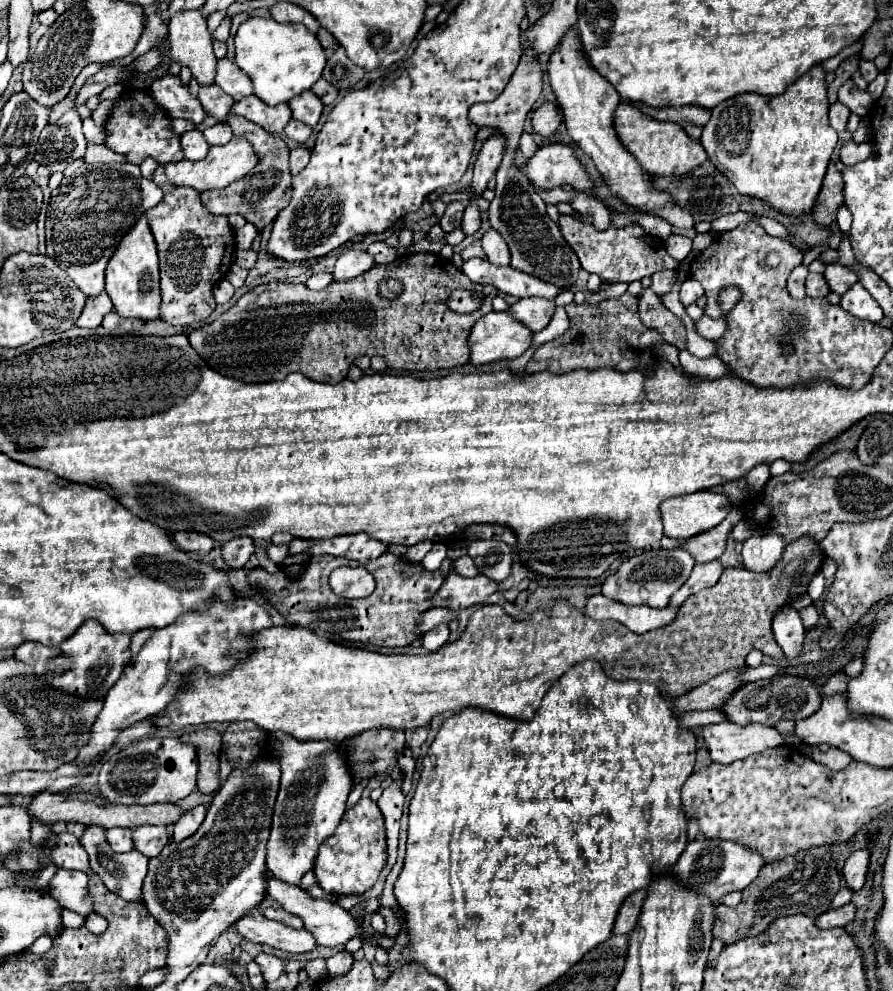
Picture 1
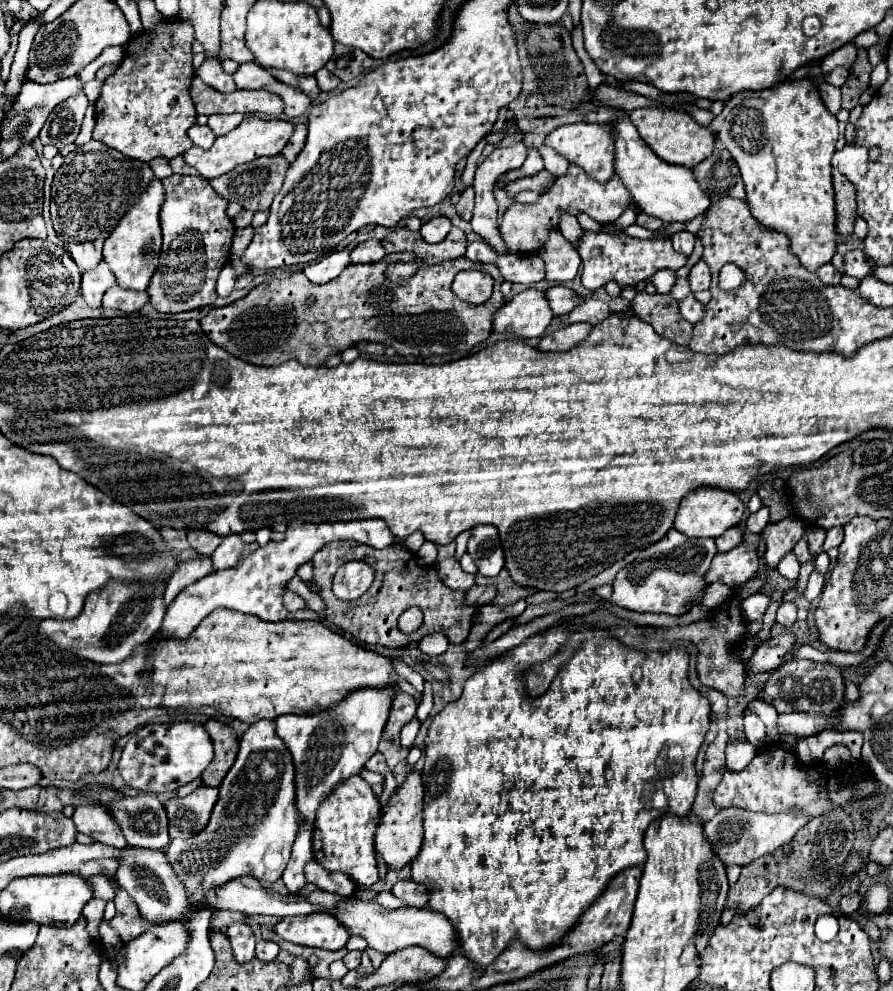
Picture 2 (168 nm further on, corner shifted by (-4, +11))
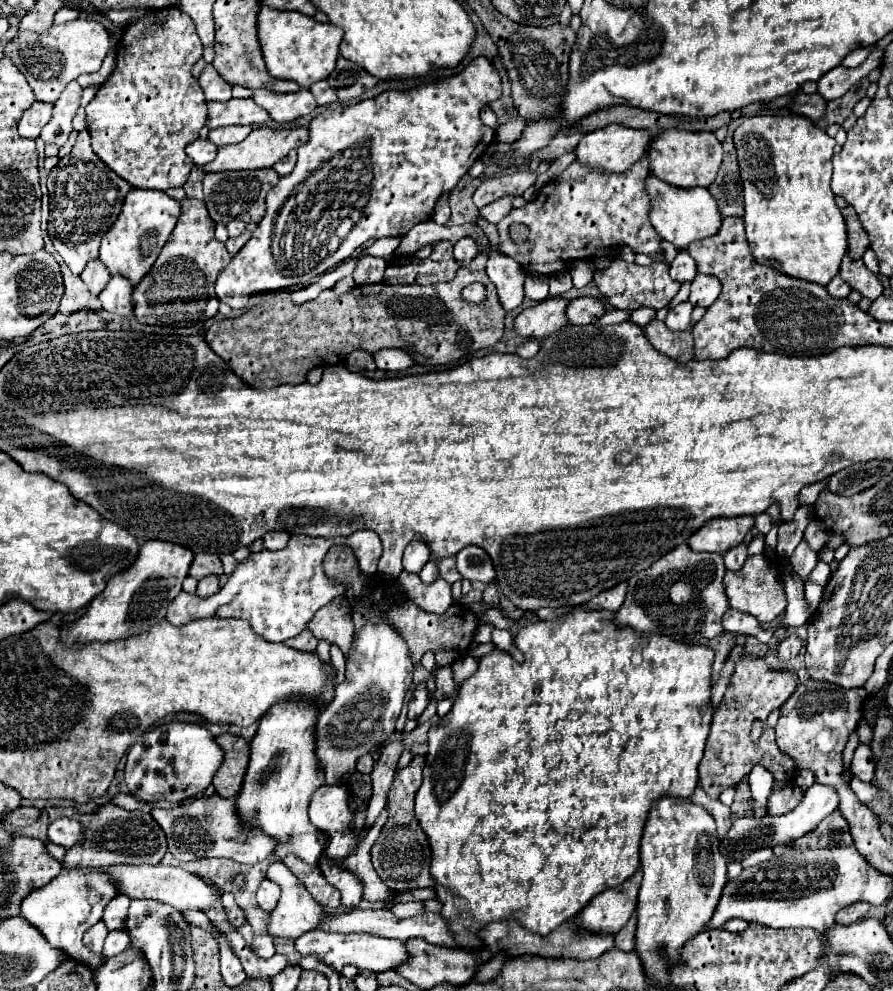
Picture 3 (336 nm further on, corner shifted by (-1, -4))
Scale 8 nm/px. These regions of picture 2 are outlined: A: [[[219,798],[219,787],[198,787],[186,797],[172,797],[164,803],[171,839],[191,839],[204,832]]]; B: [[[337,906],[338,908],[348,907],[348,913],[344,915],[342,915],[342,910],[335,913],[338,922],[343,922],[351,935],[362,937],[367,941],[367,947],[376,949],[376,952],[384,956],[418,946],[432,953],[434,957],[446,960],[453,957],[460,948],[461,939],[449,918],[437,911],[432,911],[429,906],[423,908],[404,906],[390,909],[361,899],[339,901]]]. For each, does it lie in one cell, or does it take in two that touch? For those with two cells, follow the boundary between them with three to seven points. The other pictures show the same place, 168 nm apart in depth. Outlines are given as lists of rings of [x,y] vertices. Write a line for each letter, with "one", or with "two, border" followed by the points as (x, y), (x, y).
A: one
B: one

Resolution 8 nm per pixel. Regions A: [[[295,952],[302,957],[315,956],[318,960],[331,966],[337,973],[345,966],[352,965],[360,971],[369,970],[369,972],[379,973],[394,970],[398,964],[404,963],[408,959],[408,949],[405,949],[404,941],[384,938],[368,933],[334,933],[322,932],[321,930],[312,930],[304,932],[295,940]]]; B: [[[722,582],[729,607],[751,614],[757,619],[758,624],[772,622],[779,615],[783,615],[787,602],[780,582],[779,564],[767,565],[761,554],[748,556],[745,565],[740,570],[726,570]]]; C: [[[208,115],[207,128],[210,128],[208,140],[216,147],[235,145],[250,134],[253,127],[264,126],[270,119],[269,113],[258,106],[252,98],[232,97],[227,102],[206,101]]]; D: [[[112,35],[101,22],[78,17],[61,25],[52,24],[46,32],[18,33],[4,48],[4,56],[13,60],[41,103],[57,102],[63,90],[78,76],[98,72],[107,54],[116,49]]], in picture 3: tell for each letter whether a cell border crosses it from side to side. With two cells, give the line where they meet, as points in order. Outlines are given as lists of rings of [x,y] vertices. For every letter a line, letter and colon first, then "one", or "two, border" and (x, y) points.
A: one
B: one
C: two, border (252, 127), (248, 124), (233, 124), (210, 129)
D: one

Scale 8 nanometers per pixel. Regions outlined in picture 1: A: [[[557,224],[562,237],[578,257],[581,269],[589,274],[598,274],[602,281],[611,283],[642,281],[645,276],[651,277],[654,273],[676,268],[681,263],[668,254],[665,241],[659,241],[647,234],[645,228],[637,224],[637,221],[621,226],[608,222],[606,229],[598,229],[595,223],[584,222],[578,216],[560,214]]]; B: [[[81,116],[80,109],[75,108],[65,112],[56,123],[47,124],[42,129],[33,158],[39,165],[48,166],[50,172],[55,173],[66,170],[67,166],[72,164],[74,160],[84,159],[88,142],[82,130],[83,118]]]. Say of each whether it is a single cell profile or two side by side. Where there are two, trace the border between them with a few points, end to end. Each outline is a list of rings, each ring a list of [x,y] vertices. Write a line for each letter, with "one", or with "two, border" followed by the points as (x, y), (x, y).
A: one
B: one

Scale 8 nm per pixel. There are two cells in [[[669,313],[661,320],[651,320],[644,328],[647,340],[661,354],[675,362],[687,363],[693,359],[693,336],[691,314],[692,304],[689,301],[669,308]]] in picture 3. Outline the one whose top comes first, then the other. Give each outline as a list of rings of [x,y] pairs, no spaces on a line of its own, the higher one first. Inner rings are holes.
[[[689,301],[682,302],[677,306],[669,308],[668,311],[669,313],[664,318],[664,323],[669,330],[682,331],[692,328],[691,314],[693,306]]]
[[[651,320],[644,328],[647,340],[661,354],[675,362],[687,363],[693,359],[693,336],[690,330],[673,331],[667,328],[664,321]]]

